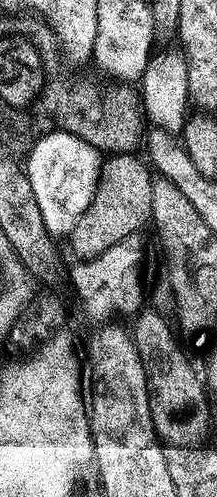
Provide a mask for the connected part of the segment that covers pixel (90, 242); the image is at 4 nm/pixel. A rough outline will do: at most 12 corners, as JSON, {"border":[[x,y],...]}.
{"border":[[135,152],[102,159],[69,235],[97,257],[150,219],[153,174]]}

